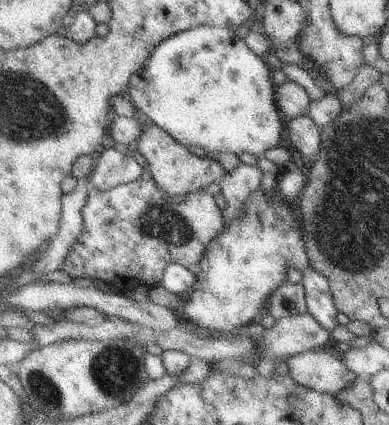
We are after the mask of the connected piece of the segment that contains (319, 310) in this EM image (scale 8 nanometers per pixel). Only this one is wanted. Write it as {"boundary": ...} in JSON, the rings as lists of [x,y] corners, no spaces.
{"boundary":[[[308,265],[302,274],[307,311],[313,314],[326,330],[331,331],[343,318],[334,306],[329,280],[312,268],[312,265]]]}

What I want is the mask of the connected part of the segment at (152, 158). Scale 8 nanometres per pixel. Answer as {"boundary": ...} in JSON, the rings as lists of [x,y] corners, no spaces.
{"boundary":[[[147,125],[138,140],[138,150],[148,162],[152,179],[167,195],[187,195],[196,191],[204,191],[214,184],[219,183],[226,174],[224,167],[216,161],[197,157],[188,151],[188,147],[172,138],[161,126]]]}

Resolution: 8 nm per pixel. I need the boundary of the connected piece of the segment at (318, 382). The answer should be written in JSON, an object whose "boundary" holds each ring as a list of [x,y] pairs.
{"boundary":[[[322,348],[292,355],[286,363],[295,381],[334,396],[352,387],[358,378],[340,359]]]}

